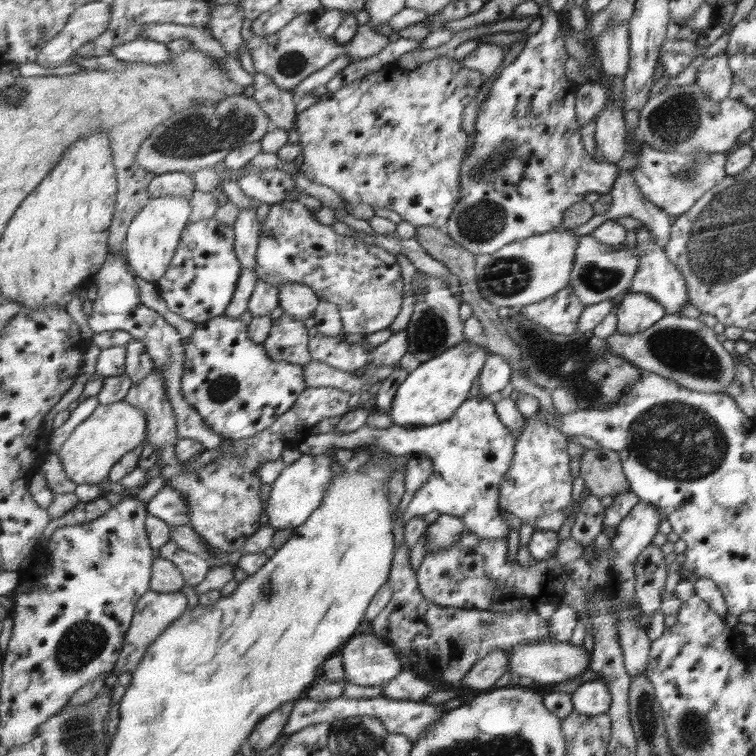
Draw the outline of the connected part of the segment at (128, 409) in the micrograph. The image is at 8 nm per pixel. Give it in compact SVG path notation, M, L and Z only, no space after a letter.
M120 401L100 404L96 412L72 434L64 449L58 454L62 458L70 480L81 484L98 486L109 477L112 467L128 454L143 445L147 436L148 418L140 407Z

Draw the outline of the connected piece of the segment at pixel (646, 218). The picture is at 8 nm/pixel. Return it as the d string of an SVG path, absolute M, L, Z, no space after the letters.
M620 168L619 173L615 176L615 186L609 190L609 193L612 196L612 203L607 213L603 215L595 214L586 224L566 230L572 232L572 234L576 234L578 237L586 236L591 234L594 228L597 228L607 220L617 220L623 216L631 216L632 218L636 218L636 220L641 220L644 225L651 227L652 236L654 236L656 244L665 246L665 244L668 243L668 238L670 238L670 227L672 226L674 217L661 211L651 200L649 201L643 195L643 192L637 187L635 178L630 169Z

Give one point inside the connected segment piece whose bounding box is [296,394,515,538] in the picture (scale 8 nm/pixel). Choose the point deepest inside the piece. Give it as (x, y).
(471, 452)

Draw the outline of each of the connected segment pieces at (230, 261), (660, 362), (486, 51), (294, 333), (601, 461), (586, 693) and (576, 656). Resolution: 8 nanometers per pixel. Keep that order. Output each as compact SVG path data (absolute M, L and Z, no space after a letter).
M215 217L189 222L164 277L156 288L168 308L182 318L203 323L224 314L235 296L240 274L239 255L234 254L234 230Z
M667 314L642 332L620 334L616 331L606 340L613 353L629 360L640 370L655 372L664 378L670 378L692 391L722 394L733 384L737 376L737 372L734 372L734 360L716 340L714 329L698 318L690 318L682 314Z
M482 42L472 53L462 58L460 64L470 70L479 70L480 74L483 74L483 81L486 82L500 68L510 47L502 48L496 44Z
M284 314L272 321L274 323L263 342L269 357L301 365L313 360L308 348L308 330L302 321L294 319L286 322Z
M605 447L586 450L580 461L580 478L590 493L598 498L614 498L629 490L619 454Z
M600 679L581 684L571 694L571 701L573 711L593 716L608 713L613 702L610 687Z
M552 641L534 644L515 645L510 649L509 672L532 678L535 685L556 684L580 676L591 666L591 657L584 647L574 646L570 642Z

